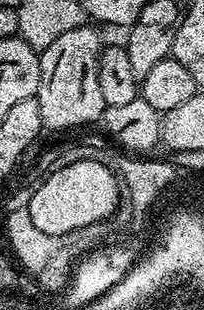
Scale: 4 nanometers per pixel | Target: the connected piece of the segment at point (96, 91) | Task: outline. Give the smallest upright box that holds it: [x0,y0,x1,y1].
[37,24,107,130]

